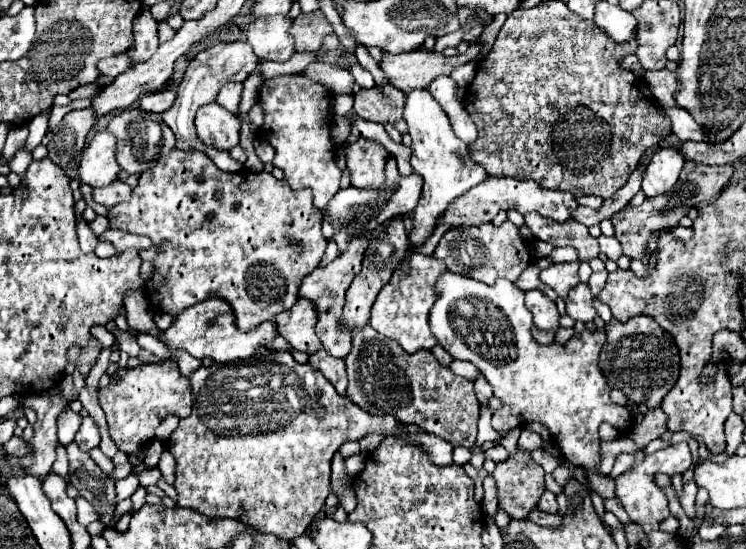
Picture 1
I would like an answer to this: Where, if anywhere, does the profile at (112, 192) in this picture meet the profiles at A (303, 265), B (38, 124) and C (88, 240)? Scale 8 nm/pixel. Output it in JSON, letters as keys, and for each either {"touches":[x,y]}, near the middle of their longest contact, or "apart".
{"A":{"touches":[124,200]},"B":"apart","C":"apart"}

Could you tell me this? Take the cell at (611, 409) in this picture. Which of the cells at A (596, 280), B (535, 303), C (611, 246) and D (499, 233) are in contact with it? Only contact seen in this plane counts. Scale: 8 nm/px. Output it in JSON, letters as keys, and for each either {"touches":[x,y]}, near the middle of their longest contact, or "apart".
{"A":"apart","B":{"touches":[528,309]},"C":"apart","D":{"touches":[481,281]}}

